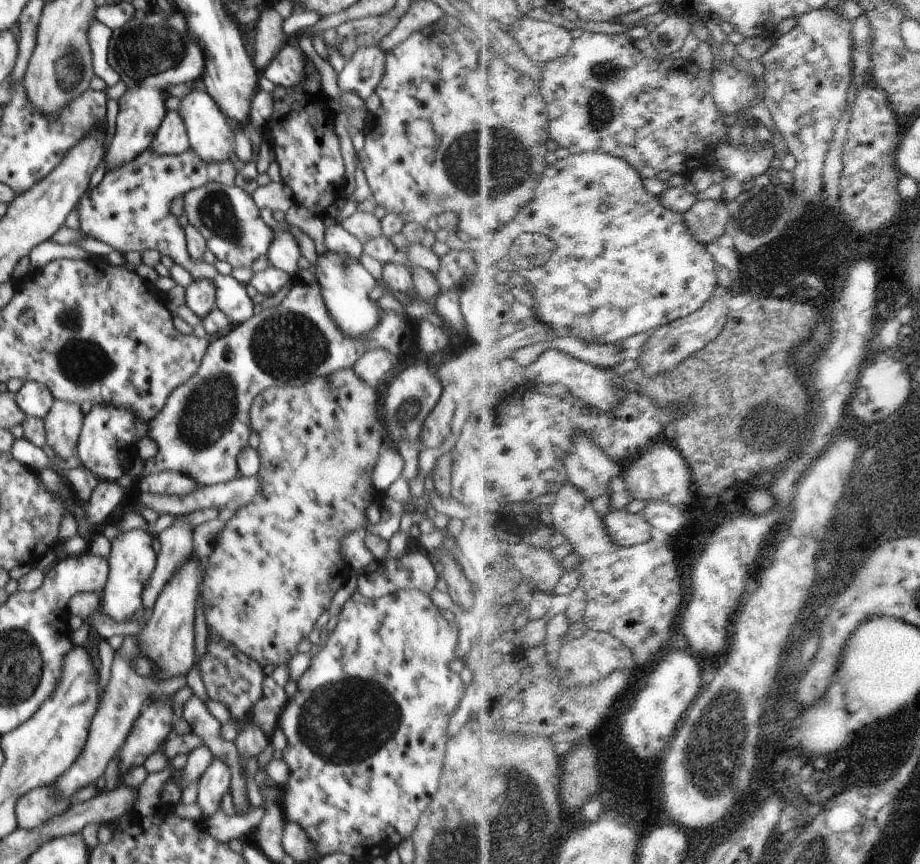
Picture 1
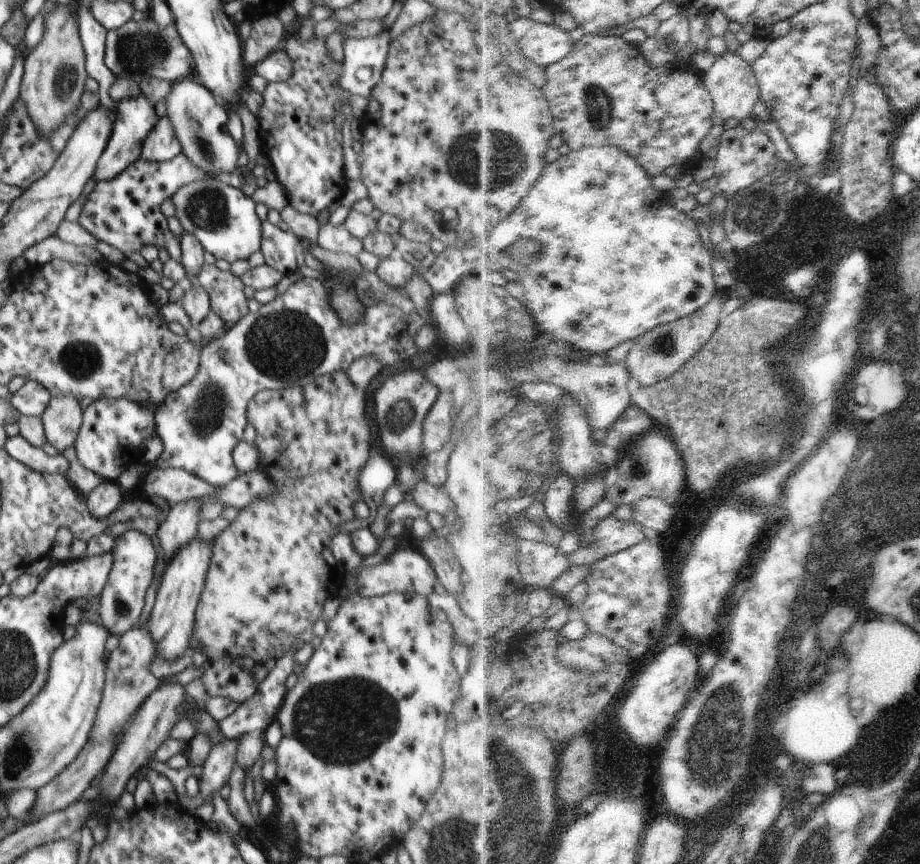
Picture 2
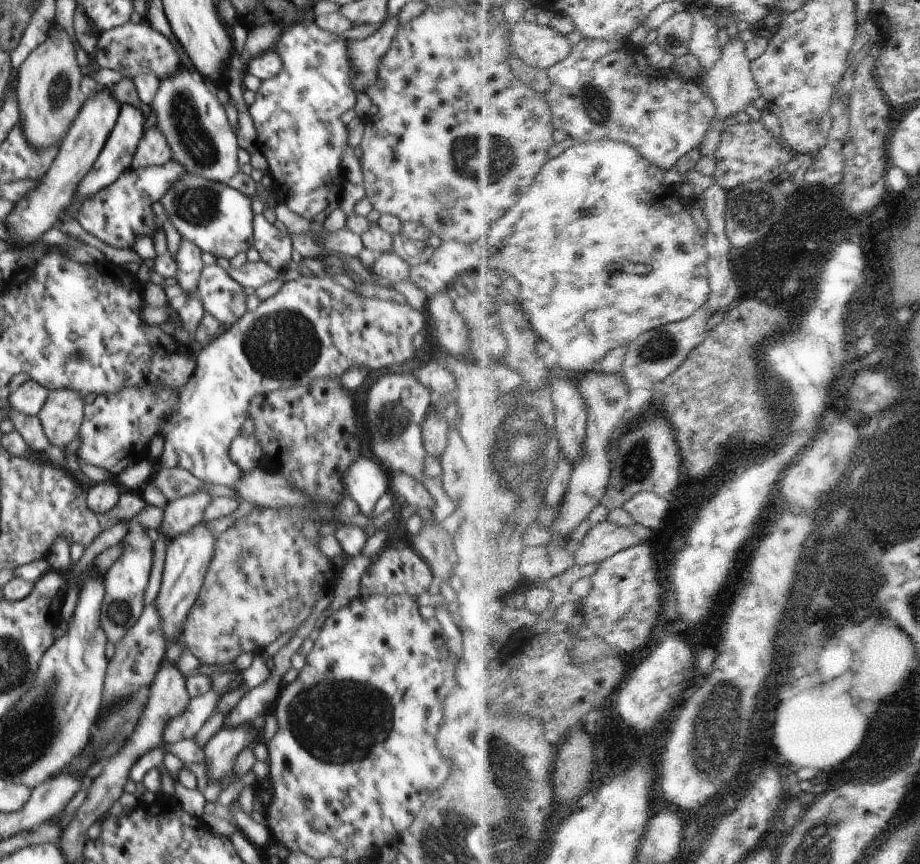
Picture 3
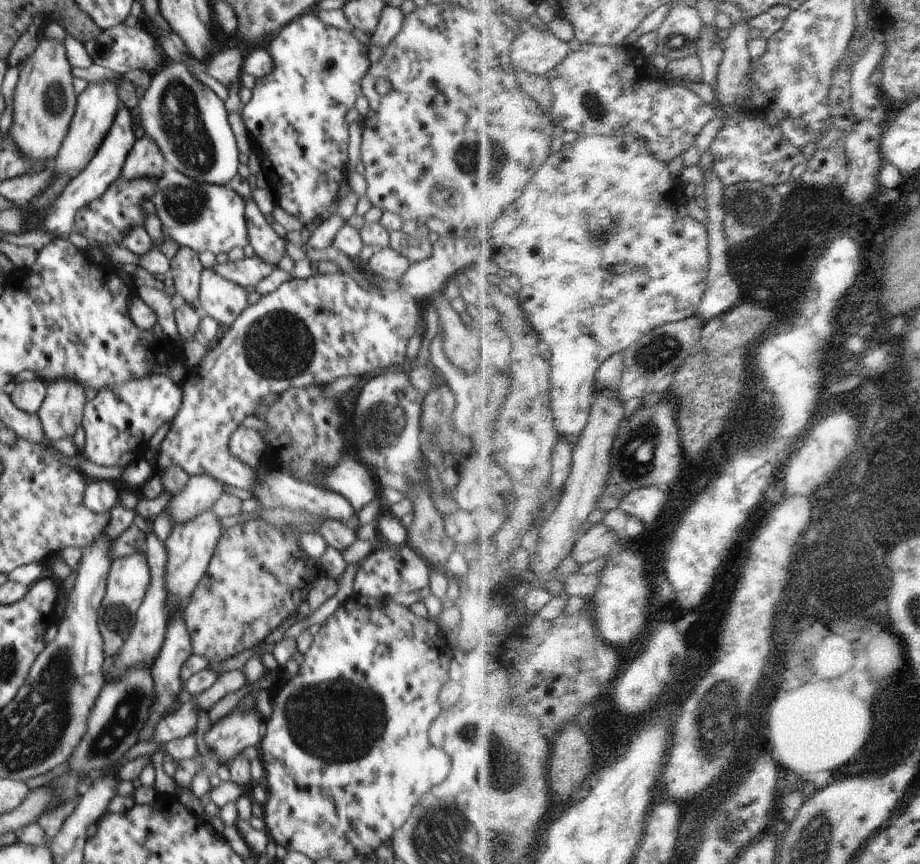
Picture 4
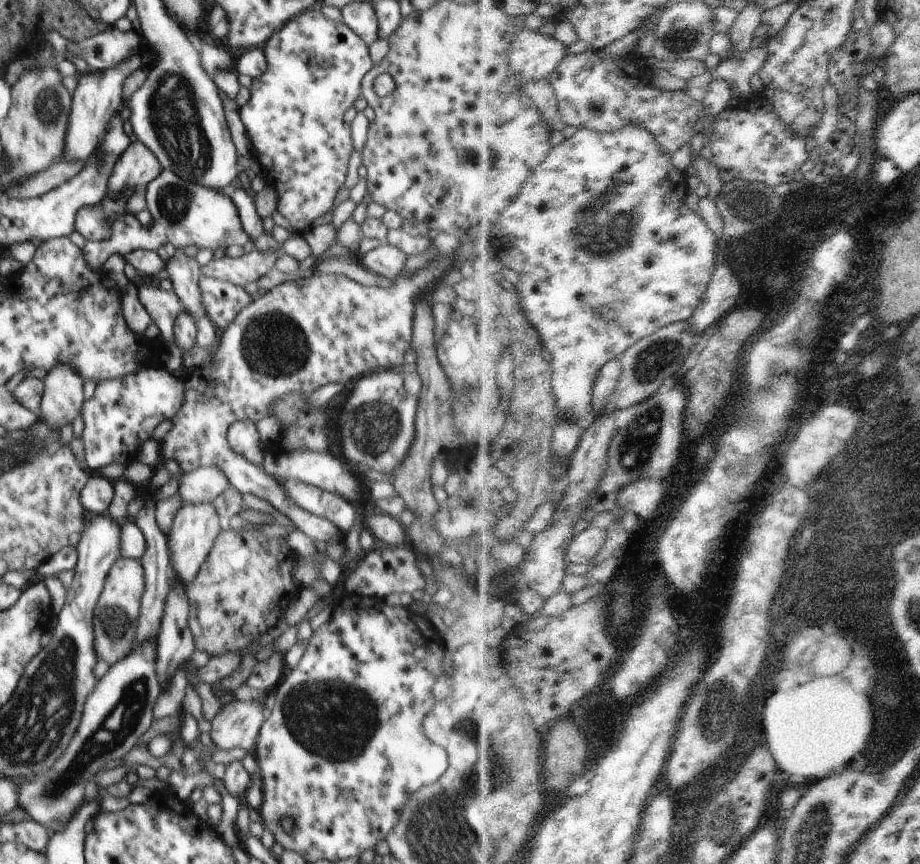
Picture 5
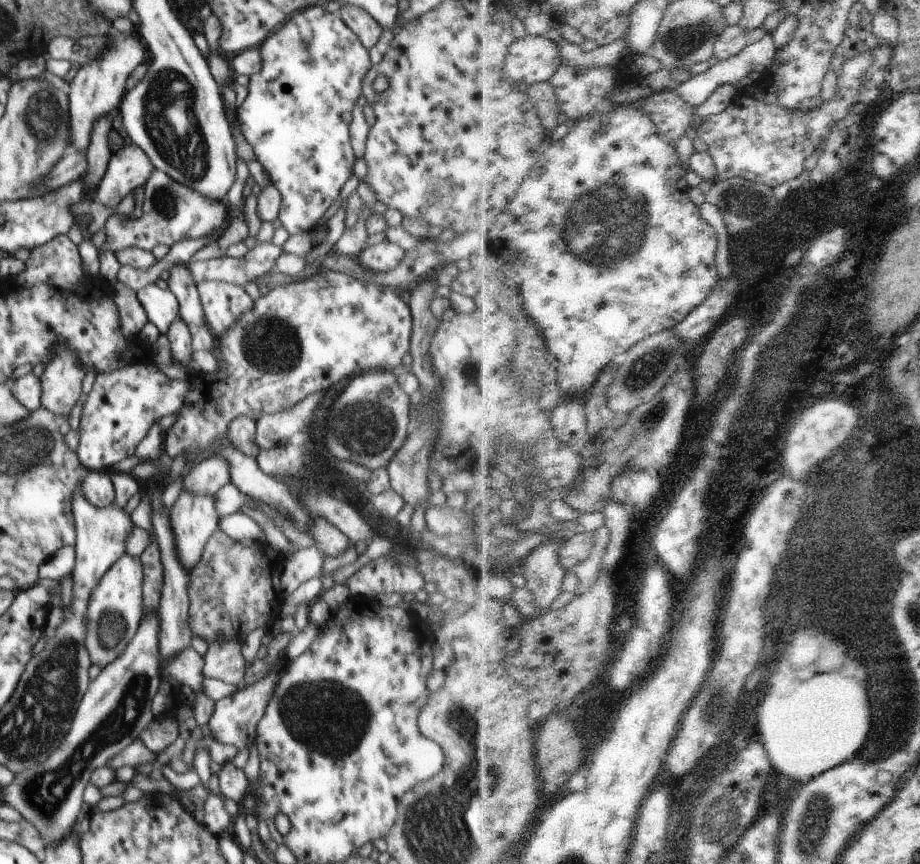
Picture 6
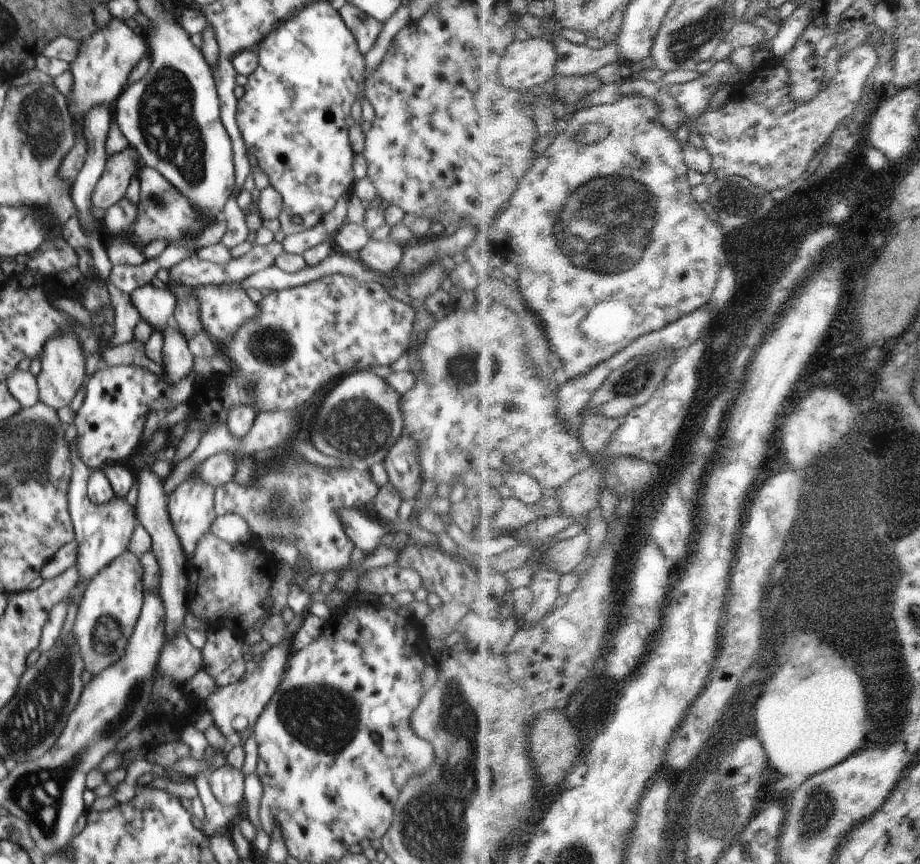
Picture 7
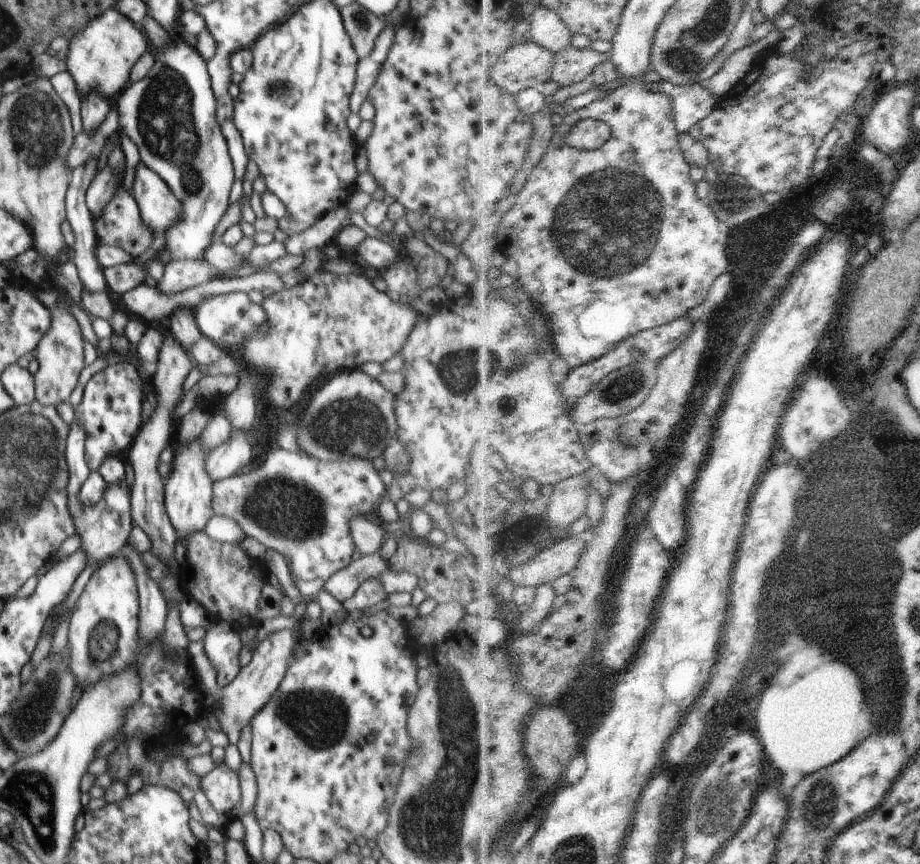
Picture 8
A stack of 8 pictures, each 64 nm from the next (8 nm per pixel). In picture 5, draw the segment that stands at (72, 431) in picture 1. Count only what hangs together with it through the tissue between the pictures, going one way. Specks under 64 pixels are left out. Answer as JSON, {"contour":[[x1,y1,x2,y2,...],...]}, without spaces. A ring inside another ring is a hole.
{"contour":[[66,364,54,366,43,382,41,416,49,429,60,431,60,427,73,422,80,414,84,401,84,379]]}

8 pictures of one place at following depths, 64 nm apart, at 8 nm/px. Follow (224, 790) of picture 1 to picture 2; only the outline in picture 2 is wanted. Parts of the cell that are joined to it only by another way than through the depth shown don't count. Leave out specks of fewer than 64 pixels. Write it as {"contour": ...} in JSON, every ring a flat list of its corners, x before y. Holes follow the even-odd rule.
{"contour":[[224,738,216,746,211,746,199,778,199,793,204,802,212,803,213,794,220,792,229,783,236,762,236,748,238,748,238,739,228,740,228,738]]}

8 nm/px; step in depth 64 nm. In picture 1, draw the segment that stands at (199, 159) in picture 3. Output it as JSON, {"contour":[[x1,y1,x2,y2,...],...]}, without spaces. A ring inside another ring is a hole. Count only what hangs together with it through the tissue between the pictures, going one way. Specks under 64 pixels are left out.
{"contour":[[198,84,188,96,184,96,176,109,182,122,184,122,184,126,186,126,189,148,194,150,200,160,206,160,206,162,230,160,232,150,235,150,234,127,201,85]]}

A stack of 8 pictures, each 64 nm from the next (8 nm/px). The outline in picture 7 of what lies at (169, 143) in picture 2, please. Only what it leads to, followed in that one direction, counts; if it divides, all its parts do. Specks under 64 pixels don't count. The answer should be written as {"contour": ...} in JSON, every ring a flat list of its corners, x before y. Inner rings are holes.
{"contour":[[132,146,108,157,103,174,92,192,91,204,104,210,119,202,125,196,130,180,133,177,137,179,142,165]]}

